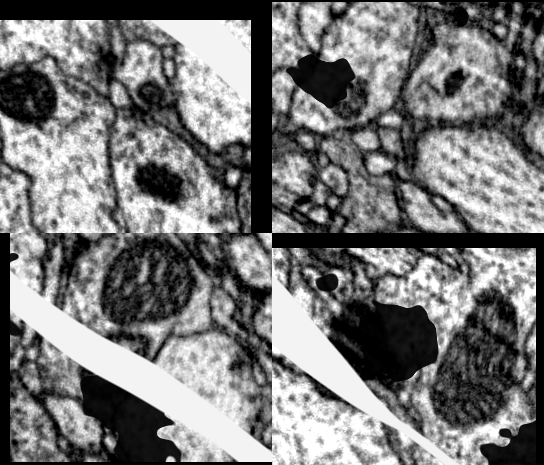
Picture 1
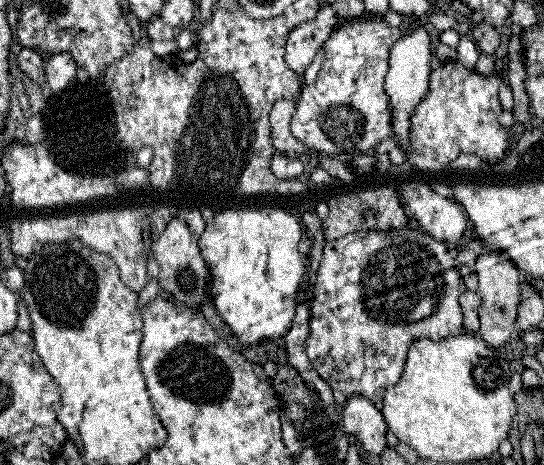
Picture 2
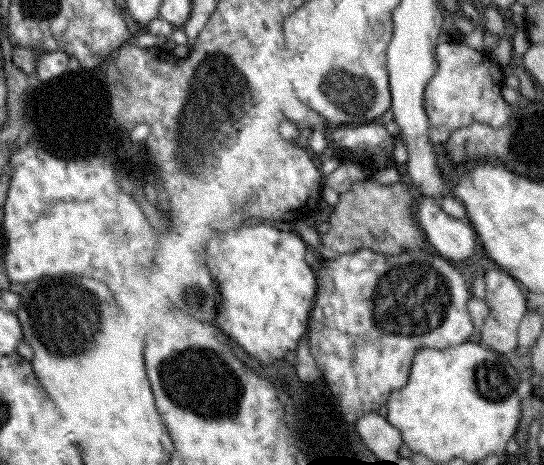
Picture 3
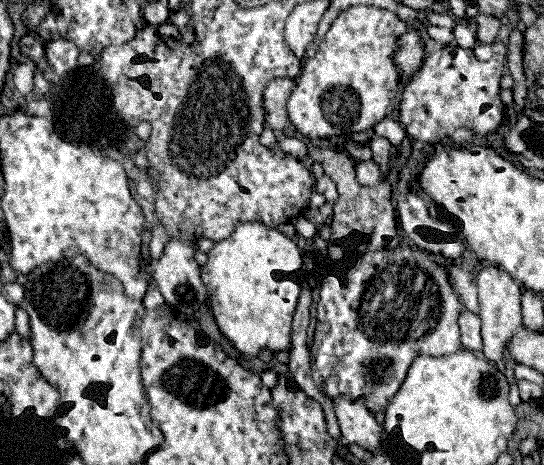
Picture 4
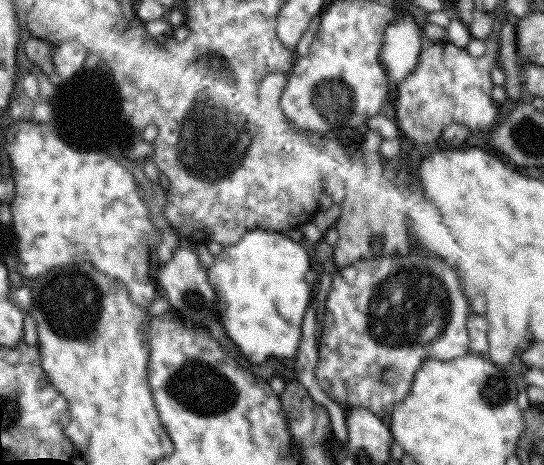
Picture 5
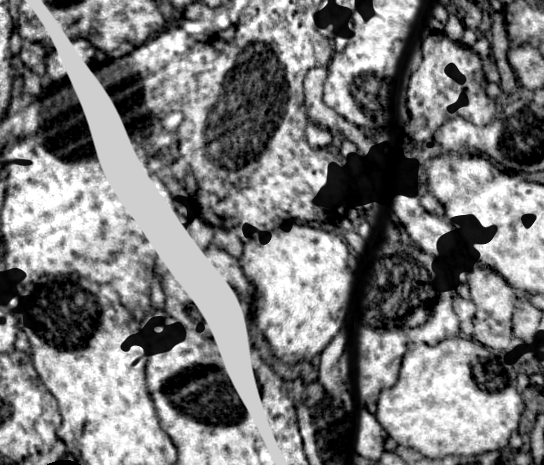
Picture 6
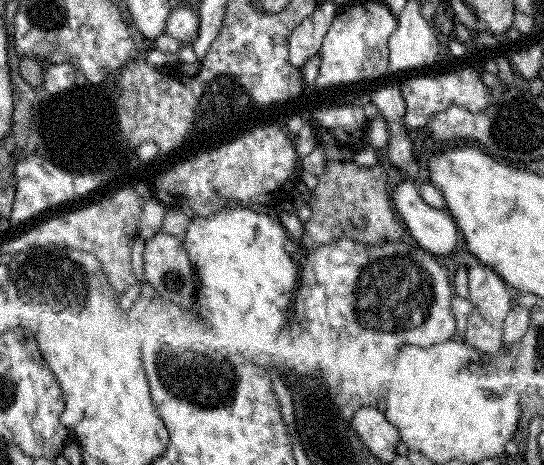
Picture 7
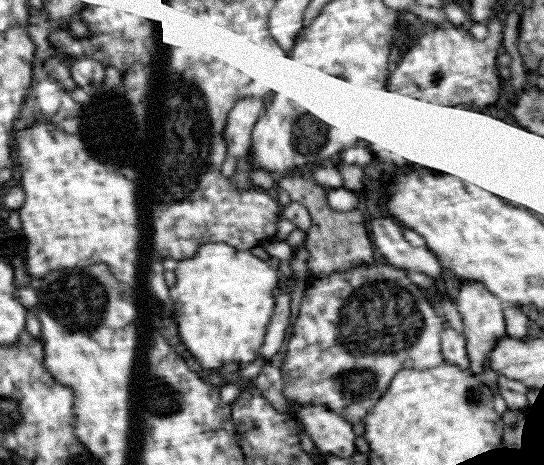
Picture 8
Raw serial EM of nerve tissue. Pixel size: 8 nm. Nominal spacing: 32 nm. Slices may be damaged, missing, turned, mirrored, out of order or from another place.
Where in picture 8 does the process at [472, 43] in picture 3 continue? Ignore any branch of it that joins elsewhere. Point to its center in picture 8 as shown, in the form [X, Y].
[456, 16]

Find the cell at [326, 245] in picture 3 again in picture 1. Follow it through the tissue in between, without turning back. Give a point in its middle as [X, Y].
[372, 208]

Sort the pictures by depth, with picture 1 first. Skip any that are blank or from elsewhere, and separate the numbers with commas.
1, 8, 4, 5, 2, 6, 7, 3

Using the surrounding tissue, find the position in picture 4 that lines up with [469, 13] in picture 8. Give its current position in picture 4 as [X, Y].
[475, 33]

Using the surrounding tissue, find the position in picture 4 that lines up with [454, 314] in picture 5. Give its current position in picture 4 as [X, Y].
[447, 310]

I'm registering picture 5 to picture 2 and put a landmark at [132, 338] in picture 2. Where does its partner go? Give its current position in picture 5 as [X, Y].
[140, 354]

